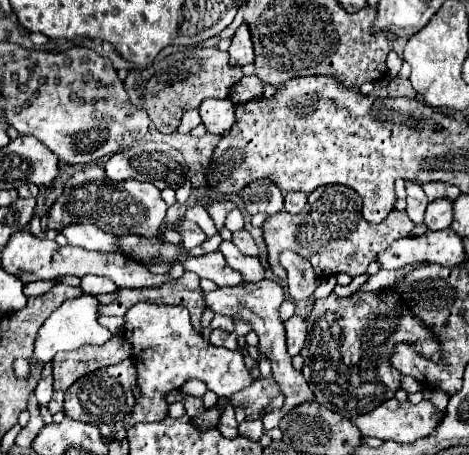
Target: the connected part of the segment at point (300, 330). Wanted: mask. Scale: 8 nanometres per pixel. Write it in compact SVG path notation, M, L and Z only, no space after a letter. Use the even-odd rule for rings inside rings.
M294 315L286 321L286 339L288 339L288 353L294 357L300 353L306 341L306 319Z

